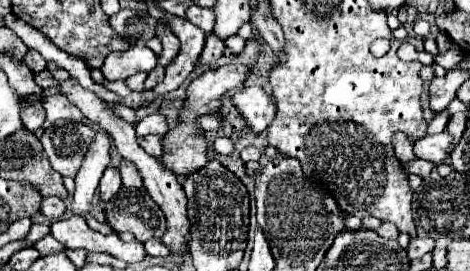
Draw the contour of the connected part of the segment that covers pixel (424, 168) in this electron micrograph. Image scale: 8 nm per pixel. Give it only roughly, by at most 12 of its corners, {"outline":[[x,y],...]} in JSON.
{"outline":[[426,160],[404,164],[410,174],[428,178],[434,164]]}

